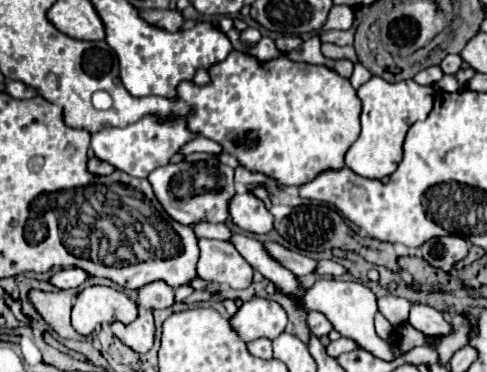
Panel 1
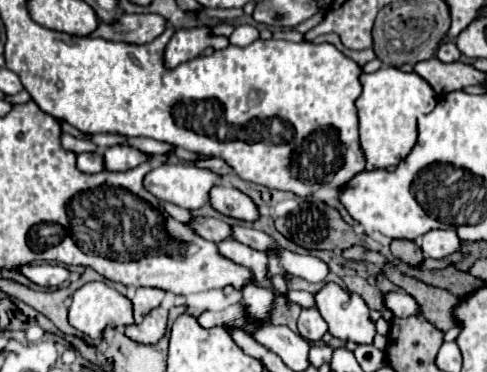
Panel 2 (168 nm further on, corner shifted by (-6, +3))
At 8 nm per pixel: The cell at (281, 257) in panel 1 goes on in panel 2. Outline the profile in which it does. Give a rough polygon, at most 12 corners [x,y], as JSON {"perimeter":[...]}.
{"perimeter":[[232,225],[234,241],[266,251],[276,241],[262,231]]}

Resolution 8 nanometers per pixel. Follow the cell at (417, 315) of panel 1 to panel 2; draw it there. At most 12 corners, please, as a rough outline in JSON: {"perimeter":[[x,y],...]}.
{"perimeter":[[404,291],[382,295],[394,317],[418,315],[418,303]]}

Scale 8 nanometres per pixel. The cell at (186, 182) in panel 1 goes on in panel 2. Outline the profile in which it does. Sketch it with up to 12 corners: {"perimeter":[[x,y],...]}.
{"perimeter":[[160,165],[144,187],[184,209],[208,203],[218,181],[194,165]]}

